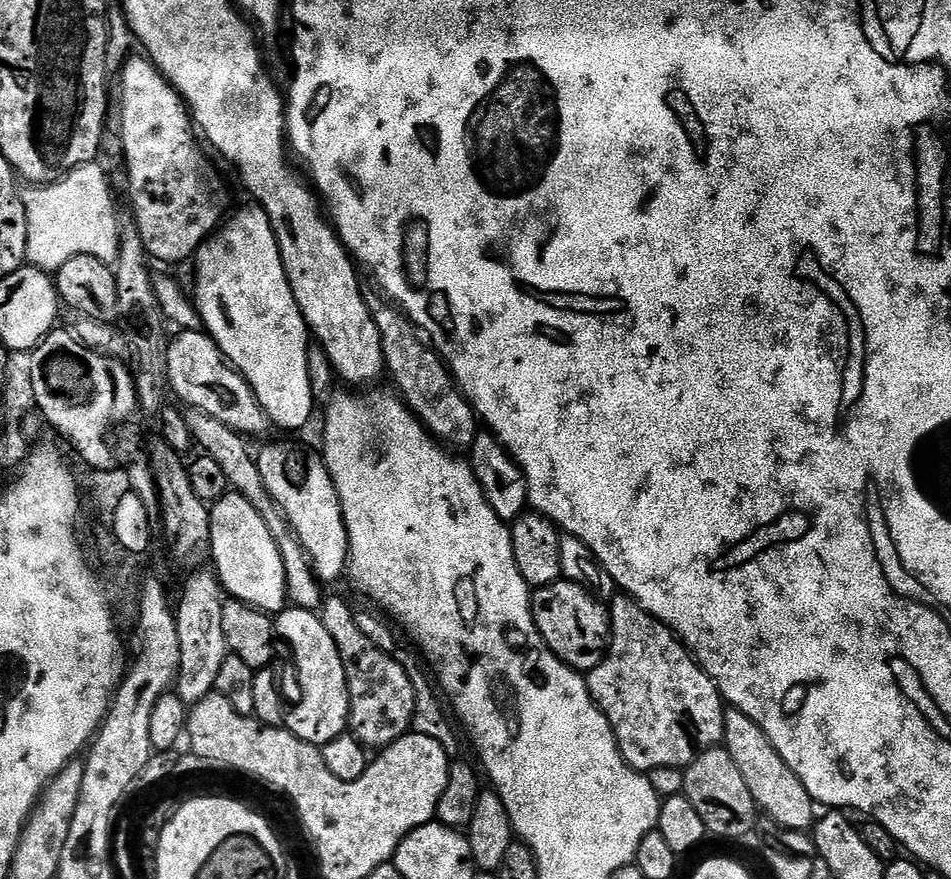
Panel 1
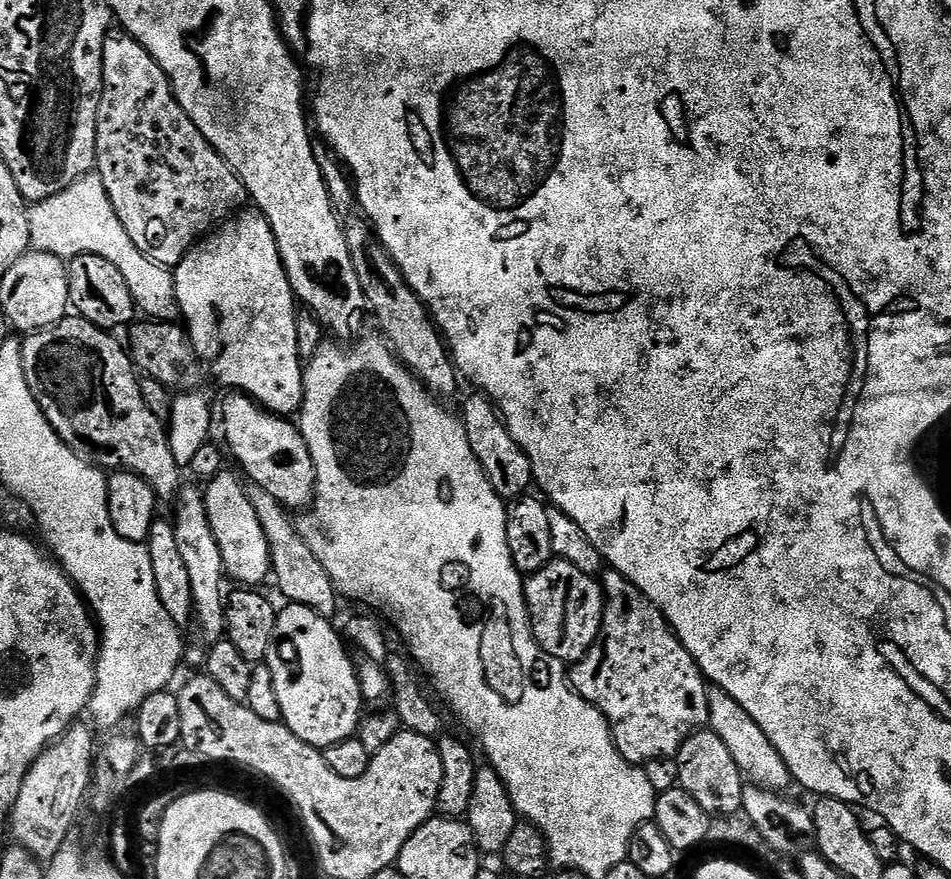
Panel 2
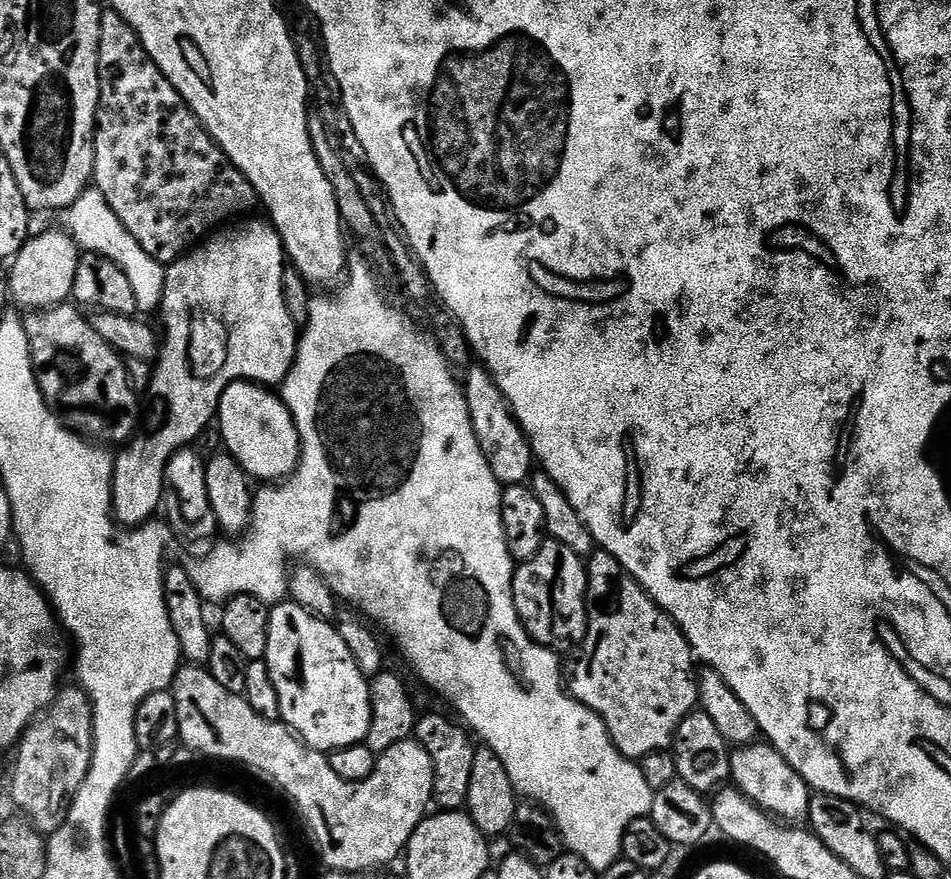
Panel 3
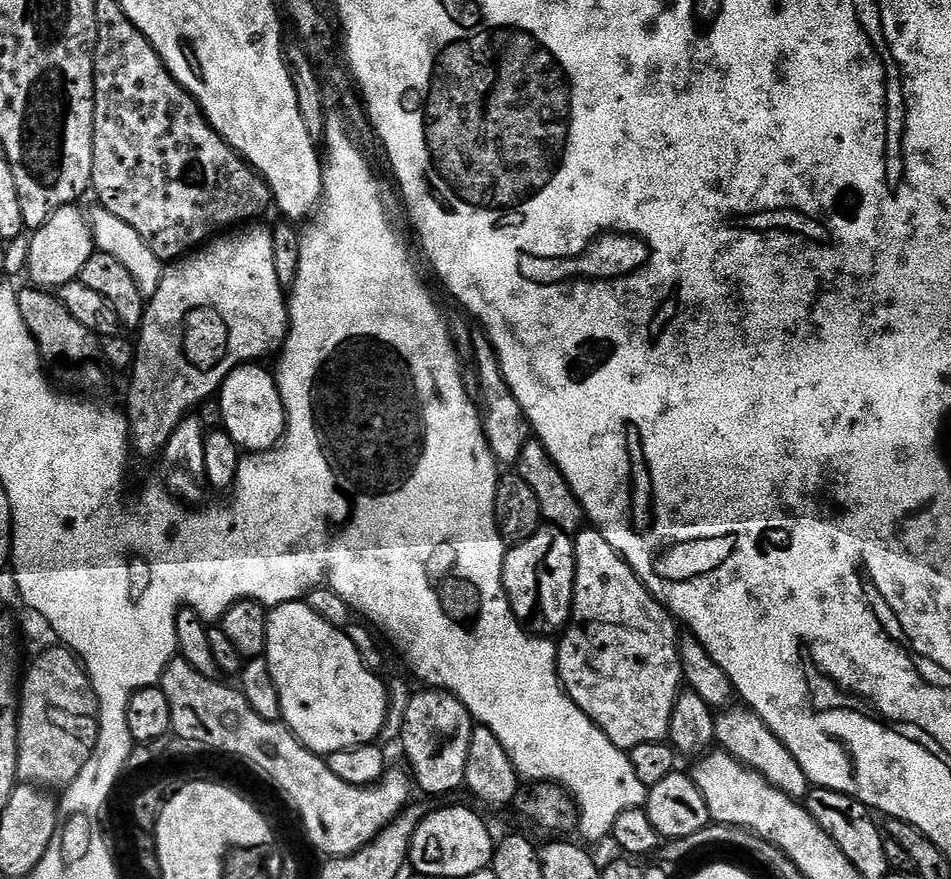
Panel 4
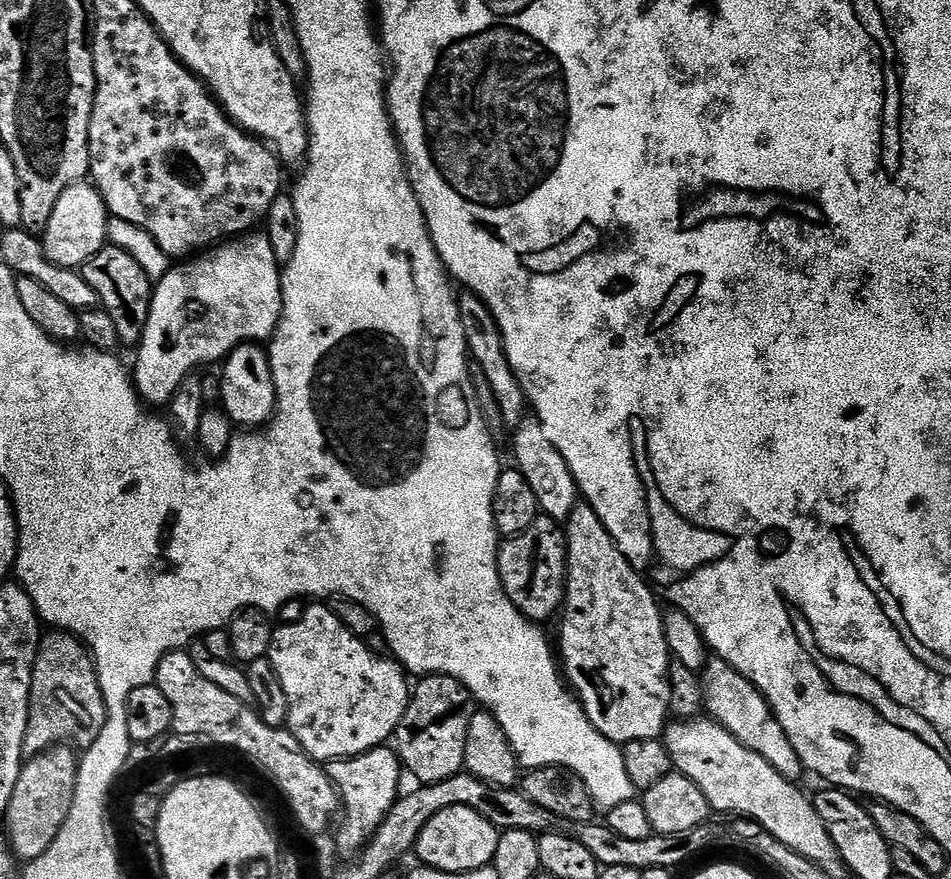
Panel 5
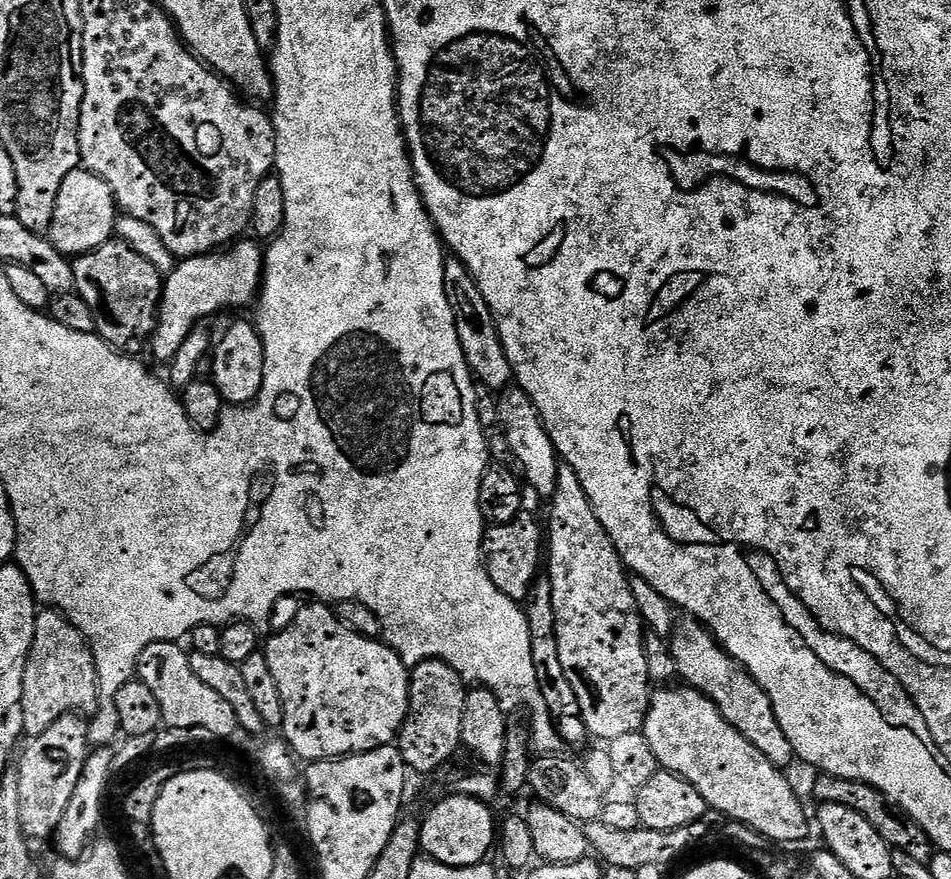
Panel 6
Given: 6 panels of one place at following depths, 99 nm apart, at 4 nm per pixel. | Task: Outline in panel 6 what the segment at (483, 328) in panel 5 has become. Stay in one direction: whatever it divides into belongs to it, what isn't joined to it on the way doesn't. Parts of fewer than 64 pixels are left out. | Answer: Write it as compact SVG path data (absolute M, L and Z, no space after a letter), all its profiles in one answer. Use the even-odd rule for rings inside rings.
M455 258L446 264L448 270L448 290L452 303L456 305L457 317L462 321L462 339L464 352L468 355L468 362L472 365L475 379L488 388L507 389L508 383L513 383L514 369L508 361L508 351L504 349L504 342L500 339L498 321L494 310L488 304L488 299L482 294L472 273L464 267L464 263Z

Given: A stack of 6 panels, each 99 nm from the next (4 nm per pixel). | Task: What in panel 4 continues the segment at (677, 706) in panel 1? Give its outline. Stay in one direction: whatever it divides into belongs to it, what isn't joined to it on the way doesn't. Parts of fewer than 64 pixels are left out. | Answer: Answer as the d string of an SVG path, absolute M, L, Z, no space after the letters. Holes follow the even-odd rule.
M595 526L585 527L575 533L574 539L576 542L576 581L574 582L572 618L566 631L559 637L556 653L556 670L560 673L560 682L564 686L564 691L604 731L606 738L610 738L610 742L614 742L614 746L618 749L631 750L634 746L642 746L642 742L664 740L670 726L670 714L674 710L674 704L684 684L684 667L680 661L681 629L672 613L663 604L658 603L656 597L648 591L648 586L641 582L635 570L620 557L614 550L614 546L610 546L610 542L606 542L606 538L602 538L602 534Z

